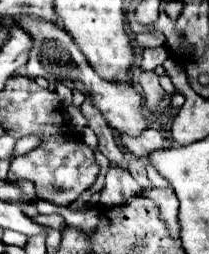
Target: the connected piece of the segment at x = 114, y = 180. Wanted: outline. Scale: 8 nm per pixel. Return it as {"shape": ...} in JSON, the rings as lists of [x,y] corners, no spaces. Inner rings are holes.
{"shape":[[[113,164],[109,166],[109,170],[111,174],[105,176],[105,186],[101,190],[101,200],[99,200],[101,206],[119,206],[121,202],[141,194],[139,184],[127,170]]]}

